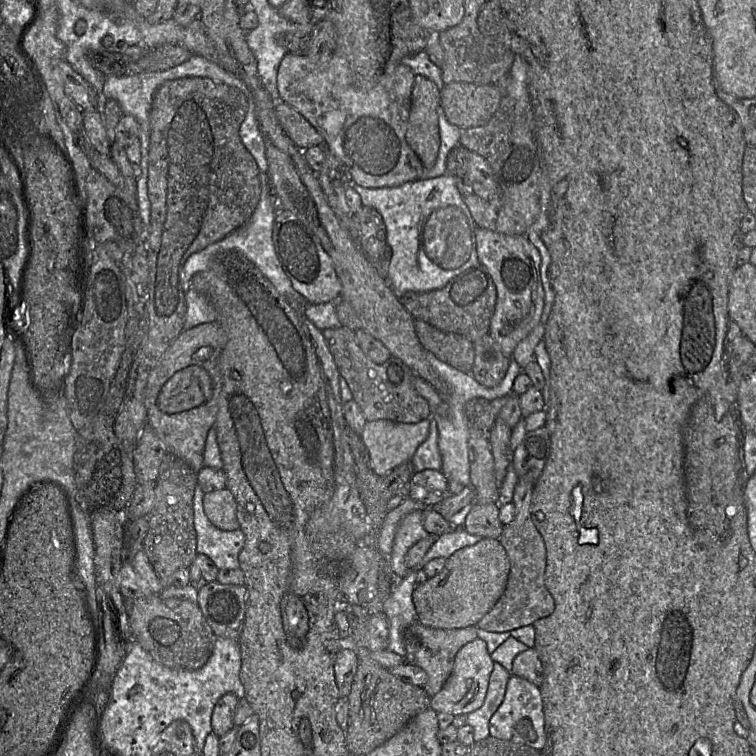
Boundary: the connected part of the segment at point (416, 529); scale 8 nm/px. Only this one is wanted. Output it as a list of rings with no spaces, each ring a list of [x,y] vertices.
[[[415,510],[402,518],[395,533],[392,552],[389,555],[391,570],[397,579],[405,577],[410,569],[405,564],[408,550],[430,534],[424,527],[427,510]]]

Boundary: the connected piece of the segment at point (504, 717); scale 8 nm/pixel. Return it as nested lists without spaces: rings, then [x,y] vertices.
[[[510,675],[503,702],[490,719],[489,736],[525,744],[541,751],[546,743],[546,732],[540,687],[523,678]]]

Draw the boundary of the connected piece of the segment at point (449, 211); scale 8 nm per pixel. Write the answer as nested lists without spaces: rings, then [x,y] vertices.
[[[453,174],[417,179],[396,187],[351,185],[360,195],[363,206],[376,209],[384,220],[387,243],[393,252],[387,280],[398,297],[407,291],[427,292],[443,288],[456,275],[479,263],[477,225]]]

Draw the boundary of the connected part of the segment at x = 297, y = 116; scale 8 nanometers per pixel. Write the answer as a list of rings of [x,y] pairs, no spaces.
[[[284,101],[276,102],[276,115],[285,133],[300,149],[324,145],[324,138],[295,108]]]

